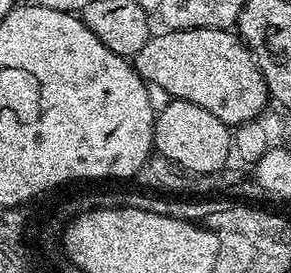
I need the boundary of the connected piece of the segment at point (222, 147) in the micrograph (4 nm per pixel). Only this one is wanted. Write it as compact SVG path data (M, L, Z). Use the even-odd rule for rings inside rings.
M173 99L168 103L170 105L162 113L158 112L153 122L156 152L173 161L176 166L186 170L195 169L198 174L219 172L220 169L226 168L230 164L229 155L231 157L230 126L215 119L211 111L203 111L203 107L190 101Z

